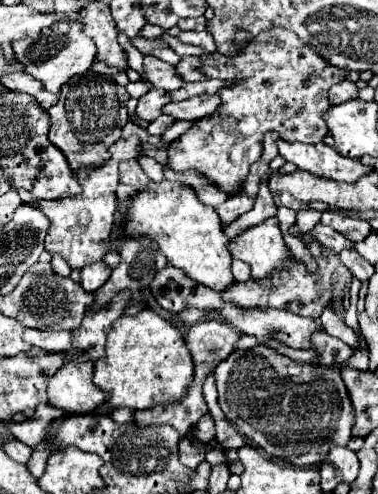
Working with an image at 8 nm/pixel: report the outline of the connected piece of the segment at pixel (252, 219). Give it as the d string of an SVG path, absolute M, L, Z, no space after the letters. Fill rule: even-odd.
M265 173L263 175L263 181L261 181L261 187L259 187L259 193L255 197L255 207L251 211L247 211L245 215L241 215L237 221L233 221L227 229L225 229L225 235L229 239L237 237L241 231L245 231L247 227L253 227L273 215L277 215L277 207L275 207L275 201L273 201L273 195L269 191L269 175L271 173Z

